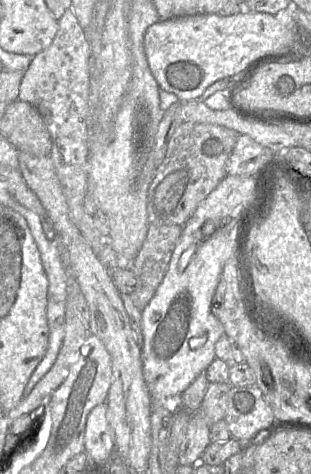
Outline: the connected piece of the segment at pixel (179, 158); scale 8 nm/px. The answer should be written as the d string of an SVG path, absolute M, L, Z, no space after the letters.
M182 123L174 131L165 157L157 168L147 196L149 225L183 225L198 205L226 177L226 165L238 133L223 126Z

